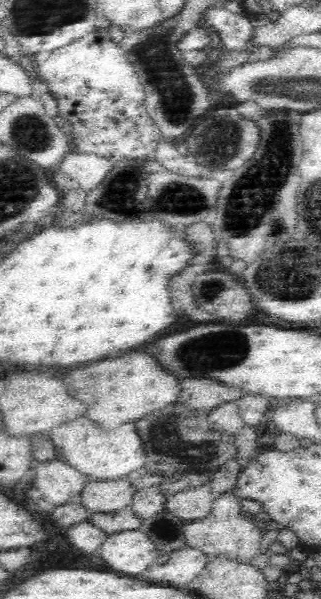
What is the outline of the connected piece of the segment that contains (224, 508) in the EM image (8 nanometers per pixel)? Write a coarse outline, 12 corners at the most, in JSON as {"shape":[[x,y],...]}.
{"shape":[[217,495],[208,516],[185,522],[186,545],[249,562],[261,531],[240,498]]}

